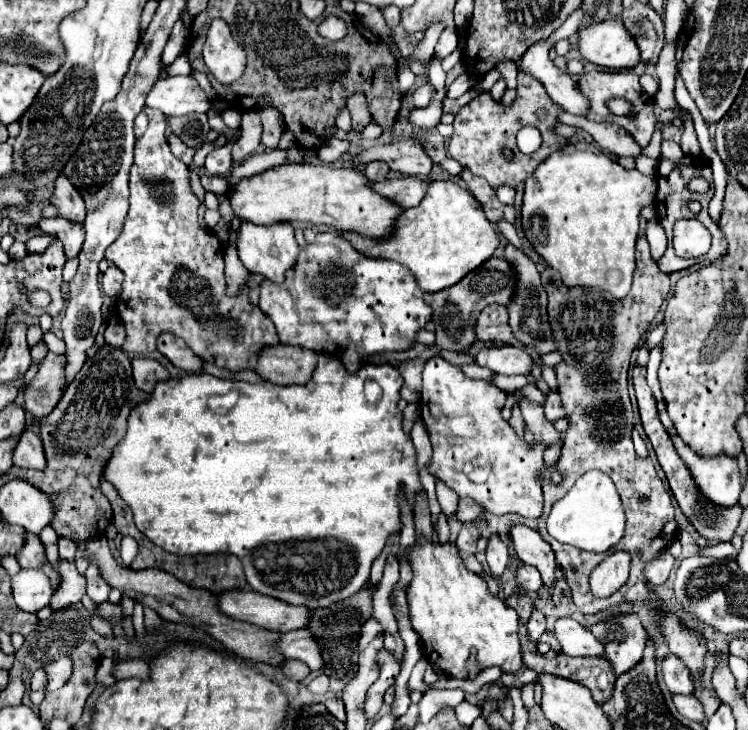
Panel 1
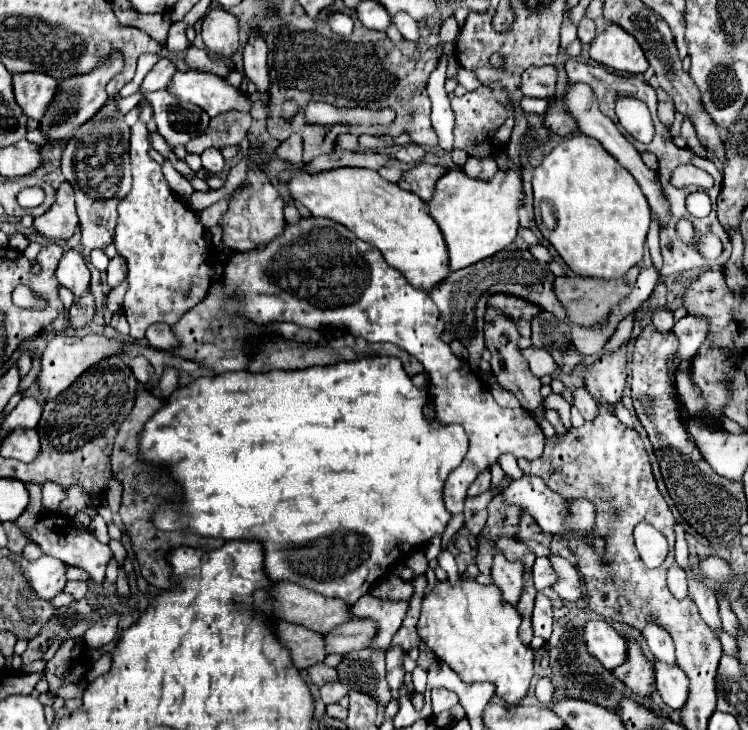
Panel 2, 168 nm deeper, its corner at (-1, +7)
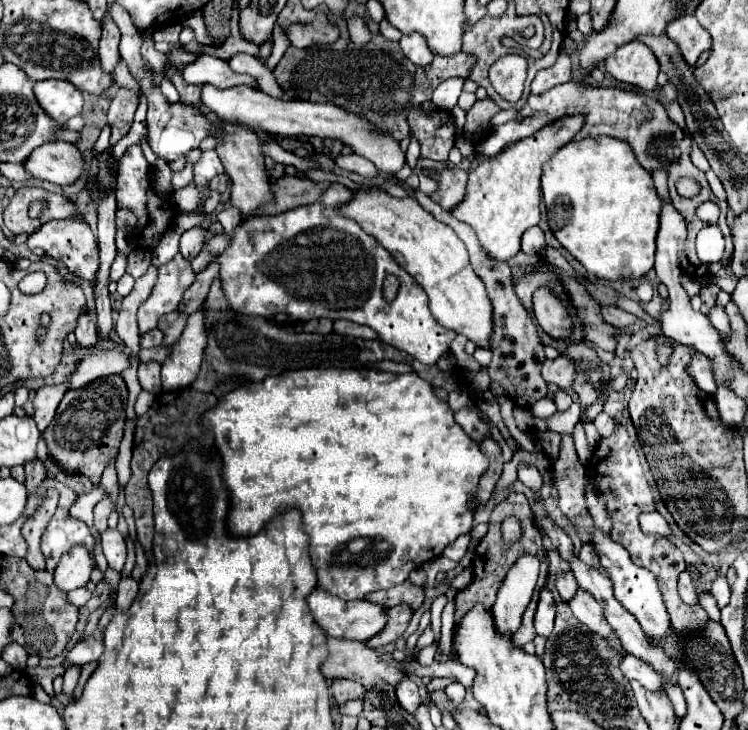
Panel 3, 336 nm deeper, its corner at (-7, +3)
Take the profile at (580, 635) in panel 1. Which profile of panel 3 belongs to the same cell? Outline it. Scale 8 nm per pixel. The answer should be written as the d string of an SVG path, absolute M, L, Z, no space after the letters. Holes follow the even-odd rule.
M625 654L625 658L621 658L621 662L619 662L619 668L621 668L621 672L627 676L627 680L637 680L637 682L641 682L645 688L655 690L655 692L661 692L661 690L663 690L663 688L661 688L661 678L659 678L659 674L657 674L651 666L647 666L647 664L643 664L641 660L637 660L635 656Z

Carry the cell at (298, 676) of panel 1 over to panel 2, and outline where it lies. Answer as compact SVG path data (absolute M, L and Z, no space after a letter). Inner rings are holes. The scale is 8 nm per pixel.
M315 664L313 668L307 668L307 672L309 672L313 684L317 684L317 686L323 686L327 682L337 682L339 680L337 678L337 670L329 668L325 664Z

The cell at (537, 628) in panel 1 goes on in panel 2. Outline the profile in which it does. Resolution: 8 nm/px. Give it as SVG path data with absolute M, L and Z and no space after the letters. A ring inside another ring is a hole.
M537 592L535 610L533 610L533 632L535 632L535 636L541 636L547 640L551 636L551 624L553 624L551 600L543 592Z

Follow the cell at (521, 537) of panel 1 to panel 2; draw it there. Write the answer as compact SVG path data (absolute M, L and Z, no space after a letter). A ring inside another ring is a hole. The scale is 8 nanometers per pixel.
M549 556L553 560L553 568L557 568L559 582L553 586L553 590L567 602L577 602L583 598L583 588L581 588L581 576L577 568L557 556Z

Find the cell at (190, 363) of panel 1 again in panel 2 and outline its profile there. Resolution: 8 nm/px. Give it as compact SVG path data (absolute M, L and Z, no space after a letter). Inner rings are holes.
M153 324L147 328L145 338L151 348L173 348L173 332L167 324Z

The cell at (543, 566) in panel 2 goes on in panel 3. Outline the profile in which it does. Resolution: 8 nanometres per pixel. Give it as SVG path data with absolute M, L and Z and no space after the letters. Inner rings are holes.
M567 570L567 572L557 572L553 584L555 584L559 596L561 596L565 602L571 600L573 594L575 594L575 590L577 590L577 580L575 580L575 576L573 576L571 570Z

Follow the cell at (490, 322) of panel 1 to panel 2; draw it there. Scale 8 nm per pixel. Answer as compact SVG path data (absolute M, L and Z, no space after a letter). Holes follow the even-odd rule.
M495 294L493 298L489 298L489 302L495 308L501 308L503 312L509 312L509 316L513 316L513 320L517 320L523 338L531 336L533 310L535 310L535 316L541 312L541 308L537 304L533 304L533 302L525 300L525 298L519 298L519 296L511 296L511 294Z

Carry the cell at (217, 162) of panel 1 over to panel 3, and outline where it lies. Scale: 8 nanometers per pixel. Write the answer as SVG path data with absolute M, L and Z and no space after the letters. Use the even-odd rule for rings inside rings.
M203 152L201 154L201 158L199 158L199 162L195 164L195 184L197 184L197 188L201 188L203 190L203 194L207 194L209 192L209 180L213 178L213 176L219 176L219 174L223 174L225 170L223 170L223 164L221 164L221 160L219 160L219 156L217 156L217 152Z

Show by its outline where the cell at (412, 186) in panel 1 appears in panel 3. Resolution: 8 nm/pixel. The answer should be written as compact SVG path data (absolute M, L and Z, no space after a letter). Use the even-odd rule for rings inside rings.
M449 166L443 170L435 170L435 174L437 174L437 190L431 194L431 200L443 206L445 210L449 210L463 200L467 172L461 168Z

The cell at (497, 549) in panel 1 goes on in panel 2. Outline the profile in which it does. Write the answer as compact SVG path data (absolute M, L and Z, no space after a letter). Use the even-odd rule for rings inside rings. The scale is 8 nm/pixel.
M501 554L495 556L493 568L491 568L491 578L493 584L501 590L503 602L517 606L521 592L523 592L523 572L525 572L525 562L507 562Z

